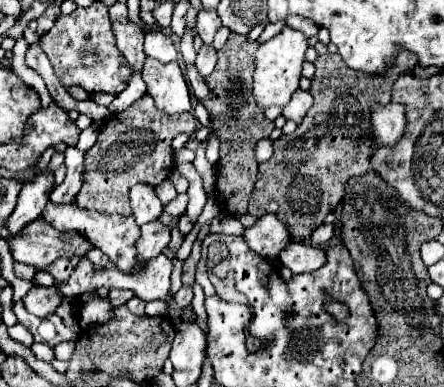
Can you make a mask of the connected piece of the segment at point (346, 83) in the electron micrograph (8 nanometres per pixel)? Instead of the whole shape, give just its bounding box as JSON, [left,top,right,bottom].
[248,52,416,242]

